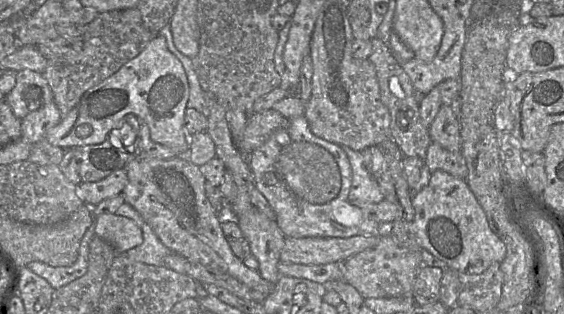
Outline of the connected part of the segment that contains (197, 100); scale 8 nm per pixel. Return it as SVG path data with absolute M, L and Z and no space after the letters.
M170 23L161 29L159 34L165 37L168 50L181 62L187 75L190 90L187 103L188 108L193 108L208 117L209 107L206 105L206 93L200 86L198 76L193 68L192 60L176 49L173 43Z

